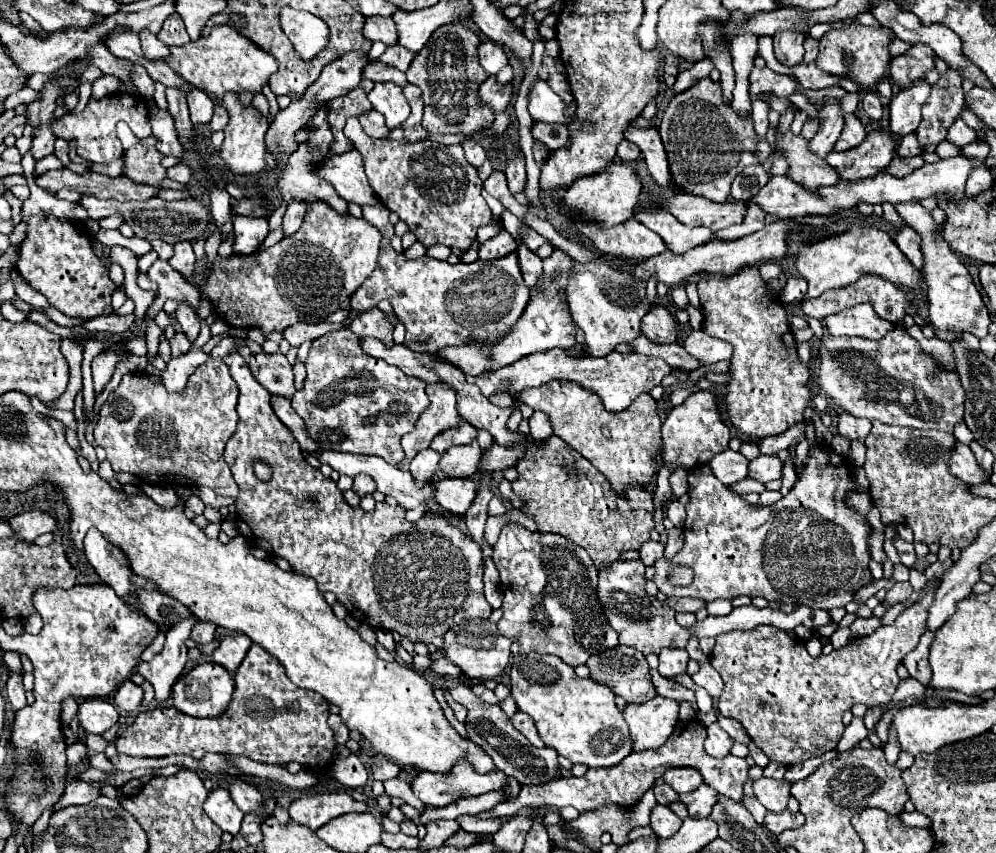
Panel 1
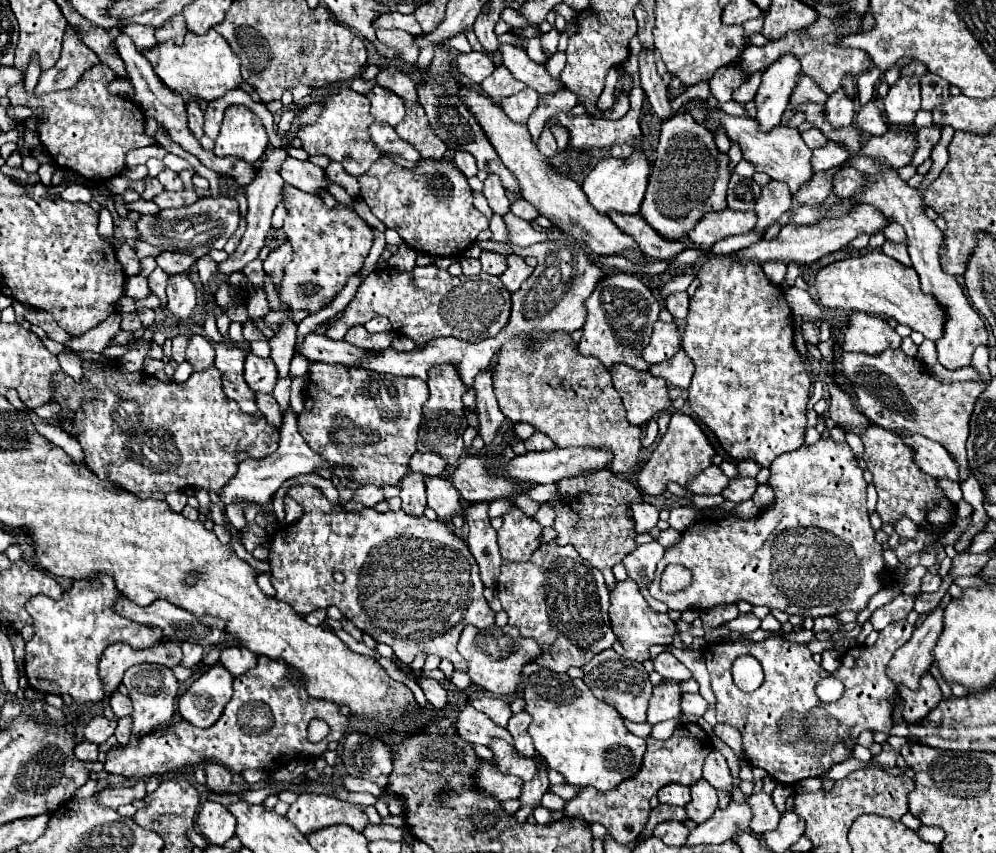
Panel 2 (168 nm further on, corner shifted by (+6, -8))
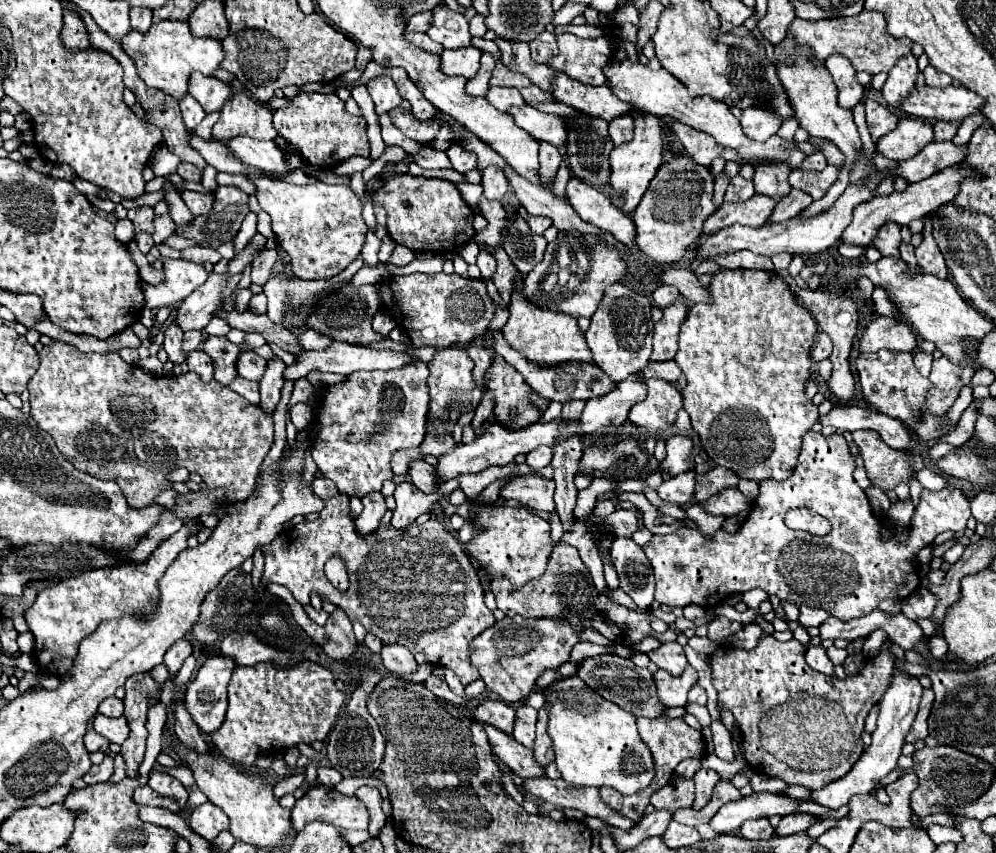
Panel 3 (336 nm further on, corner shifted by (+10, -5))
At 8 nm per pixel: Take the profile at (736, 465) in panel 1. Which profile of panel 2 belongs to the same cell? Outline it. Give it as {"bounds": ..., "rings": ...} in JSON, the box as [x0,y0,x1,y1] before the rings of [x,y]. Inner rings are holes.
{"bounds":[689,464,729,494],"rings":[[[713,464],[707,470],[703,470],[695,480],[691,480],[689,490],[693,494],[721,494],[727,484],[729,484],[729,478],[721,472],[719,466]]]}

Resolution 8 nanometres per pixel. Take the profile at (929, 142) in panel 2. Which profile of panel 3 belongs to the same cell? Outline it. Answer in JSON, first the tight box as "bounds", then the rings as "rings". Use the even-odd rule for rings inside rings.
{"bounds":[933,121,961,141],"rings":[[[937,121],[933,125],[933,131],[935,131],[935,139],[937,141],[951,141],[955,135],[957,135],[957,129],[959,129],[961,123],[947,123],[947,121]]]}

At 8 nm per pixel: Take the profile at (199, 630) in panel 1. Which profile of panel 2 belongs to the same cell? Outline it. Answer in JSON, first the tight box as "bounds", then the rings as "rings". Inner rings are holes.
{"bounds":[181,644,203,668],"rings":[[[181,644],[181,648],[183,648],[183,666],[187,666],[187,668],[193,668],[195,664],[199,664],[201,662],[201,658],[203,658],[203,648],[201,646],[195,646],[195,644]]]}

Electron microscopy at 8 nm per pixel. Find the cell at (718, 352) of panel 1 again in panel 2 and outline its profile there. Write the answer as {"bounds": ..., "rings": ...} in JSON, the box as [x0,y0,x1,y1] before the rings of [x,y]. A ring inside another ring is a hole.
{"bounds":[649,348,695,388],"rings":[[[683,348],[673,358],[659,362],[659,364],[653,364],[649,368],[649,372],[653,376],[665,378],[669,384],[673,384],[677,388],[689,388],[689,382],[693,378],[693,370],[695,370],[693,360],[685,354]]]}

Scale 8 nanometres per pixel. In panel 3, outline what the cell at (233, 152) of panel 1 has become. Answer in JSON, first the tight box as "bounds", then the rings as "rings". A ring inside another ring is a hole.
{"bounds":[213,93,277,141],"rings":[[[235,93],[221,109],[221,117],[213,127],[215,141],[229,141],[237,135],[247,135],[251,139],[275,139],[277,129],[273,127],[271,111],[247,97],[245,93]]]}

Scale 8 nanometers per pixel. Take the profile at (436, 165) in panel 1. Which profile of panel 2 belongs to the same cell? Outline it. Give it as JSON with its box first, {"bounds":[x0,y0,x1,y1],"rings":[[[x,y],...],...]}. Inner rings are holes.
{"bounds":[359,154,489,256],"rings":[[[381,154],[373,166],[359,176],[361,198],[371,212],[413,246],[429,256],[459,256],[467,250],[477,234],[489,228],[489,220],[473,206],[473,192],[465,174],[447,160],[421,158],[417,168],[403,168],[387,154]]]}

